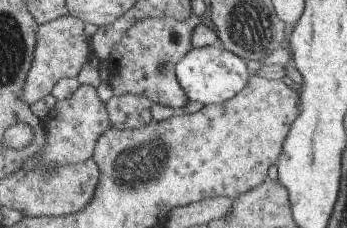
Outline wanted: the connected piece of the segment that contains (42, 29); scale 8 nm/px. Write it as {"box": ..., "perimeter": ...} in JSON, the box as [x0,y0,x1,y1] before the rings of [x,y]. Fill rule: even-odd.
{"box":[21,16,93,106],"perimeter":[[[61,16],[53,21],[38,26],[36,33],[36,46],[31,69],[27,74],[21,99],[29,106],[36,101],[47,97],[57,81],[67,78],[77,78],[81,69],[91,60],[93,47],[90,37],[84,32],[85,24],[75,16]]]}

